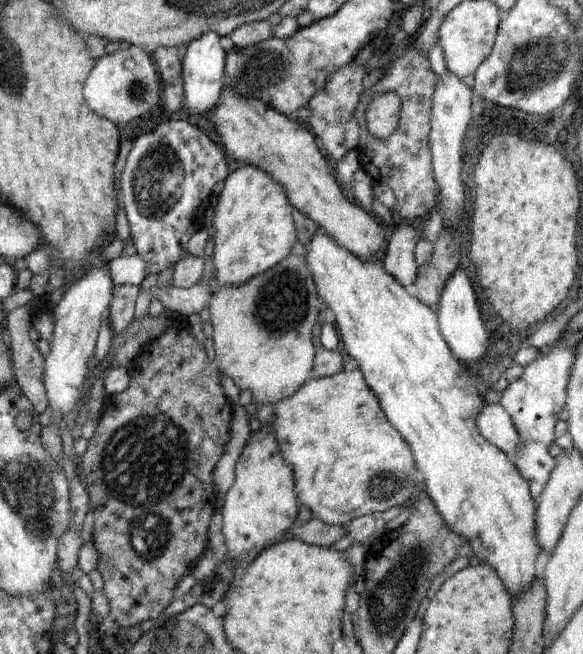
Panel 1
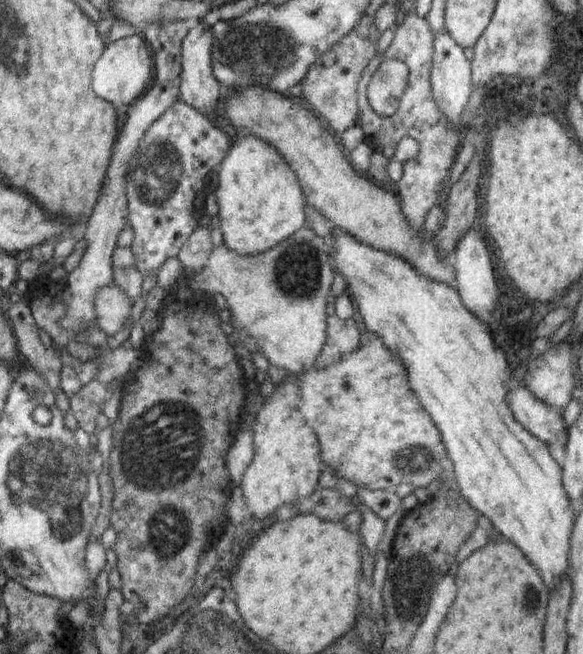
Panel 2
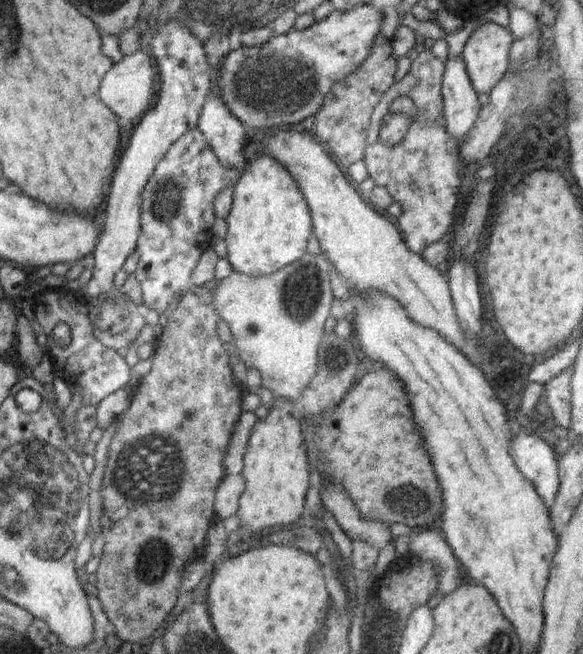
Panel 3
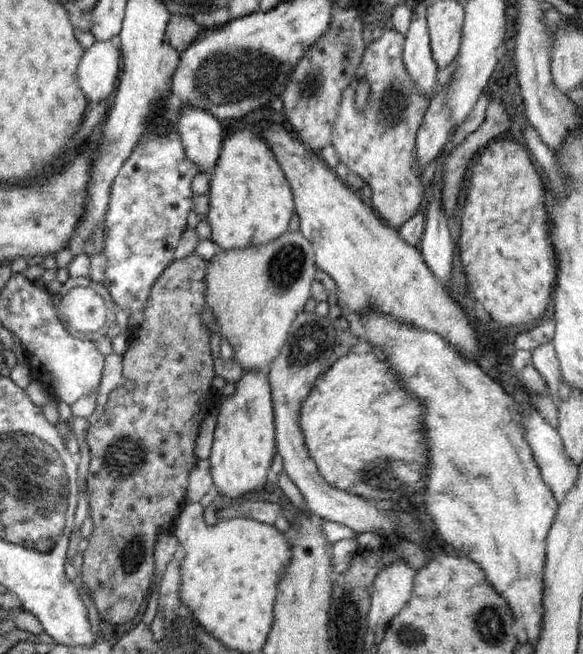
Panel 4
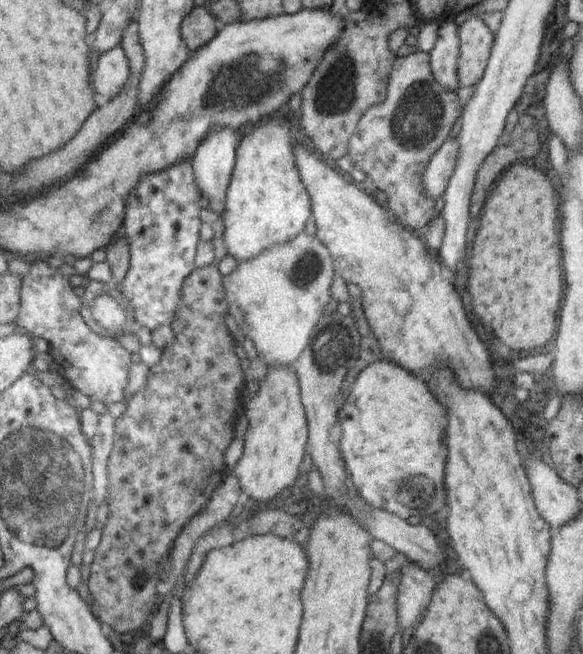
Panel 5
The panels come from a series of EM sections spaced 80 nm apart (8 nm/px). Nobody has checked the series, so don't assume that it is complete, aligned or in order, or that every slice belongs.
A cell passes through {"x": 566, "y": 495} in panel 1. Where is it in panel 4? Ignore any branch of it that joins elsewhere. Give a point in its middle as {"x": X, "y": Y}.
{"x": 579, "y": 417}

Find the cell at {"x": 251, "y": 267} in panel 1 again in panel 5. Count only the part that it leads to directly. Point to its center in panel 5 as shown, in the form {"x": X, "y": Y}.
{"x": 267, "y": 205}

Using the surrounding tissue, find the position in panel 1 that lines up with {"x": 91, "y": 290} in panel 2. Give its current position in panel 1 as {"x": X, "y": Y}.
{"x": 89, "y": 303}

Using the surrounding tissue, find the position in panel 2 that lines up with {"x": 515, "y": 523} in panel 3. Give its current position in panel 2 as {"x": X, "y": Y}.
{"x": 533, "y": 482}

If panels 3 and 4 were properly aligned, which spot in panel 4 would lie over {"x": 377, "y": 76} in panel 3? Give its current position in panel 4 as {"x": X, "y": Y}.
{"x": 340, "y": 56}

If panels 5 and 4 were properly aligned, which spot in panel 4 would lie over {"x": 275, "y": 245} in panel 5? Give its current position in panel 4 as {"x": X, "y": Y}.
{"x": 264, "y": 232}

